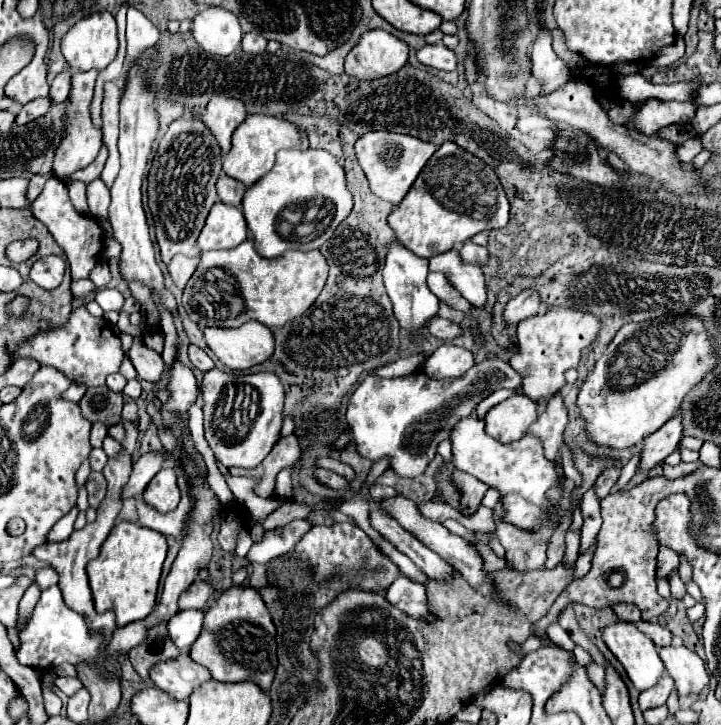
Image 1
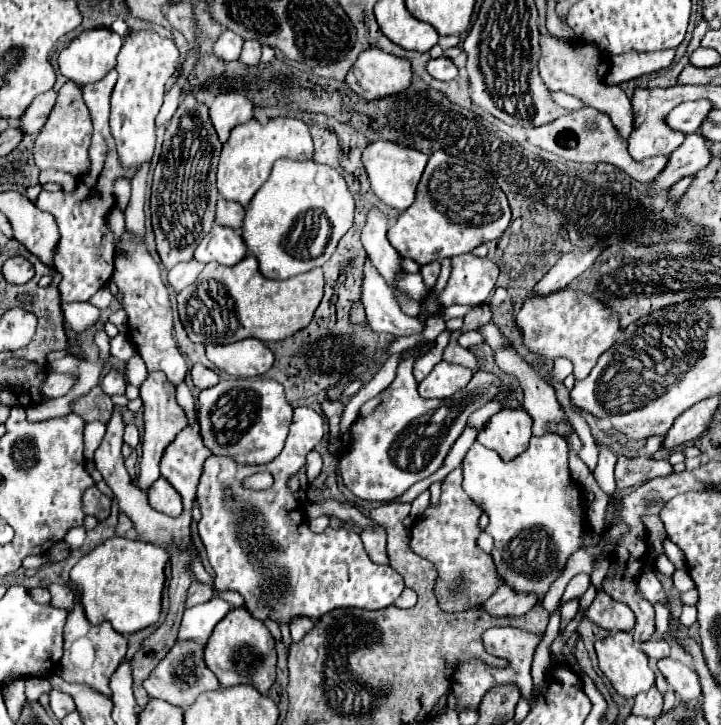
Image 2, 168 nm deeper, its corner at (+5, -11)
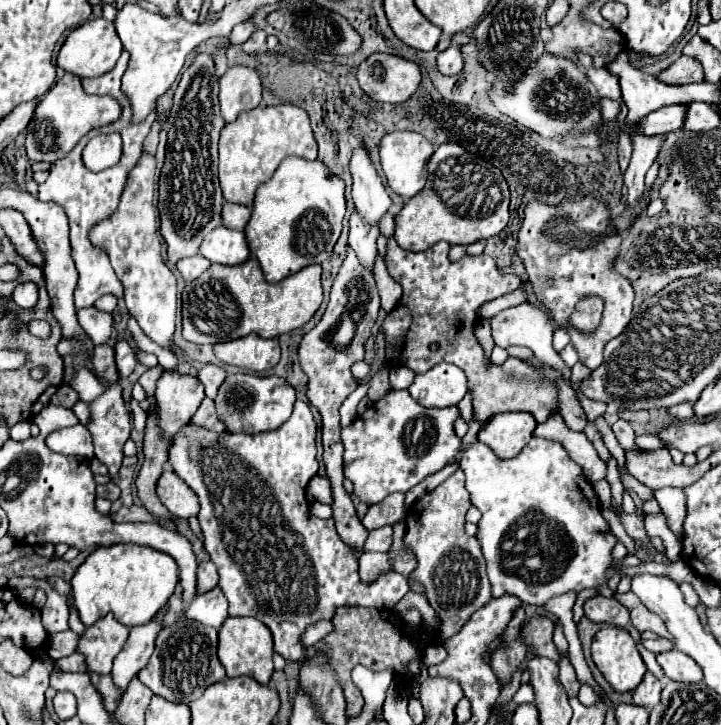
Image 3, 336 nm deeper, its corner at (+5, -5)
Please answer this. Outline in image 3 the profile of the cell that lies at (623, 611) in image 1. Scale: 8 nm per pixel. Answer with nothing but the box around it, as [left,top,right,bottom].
[584,595,630,627]

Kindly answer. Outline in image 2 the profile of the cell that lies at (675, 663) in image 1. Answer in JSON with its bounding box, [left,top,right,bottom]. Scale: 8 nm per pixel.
[658,657,700,701]

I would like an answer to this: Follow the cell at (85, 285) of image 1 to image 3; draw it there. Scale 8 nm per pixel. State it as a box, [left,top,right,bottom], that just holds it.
[78,307,112,345]

